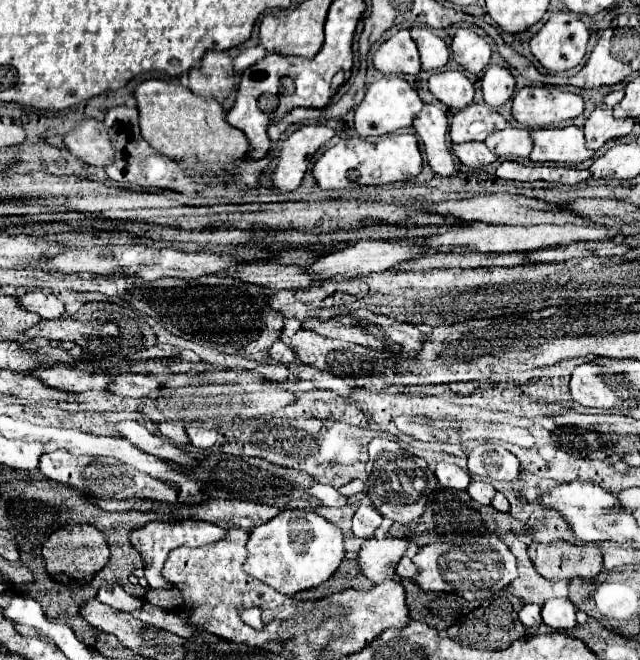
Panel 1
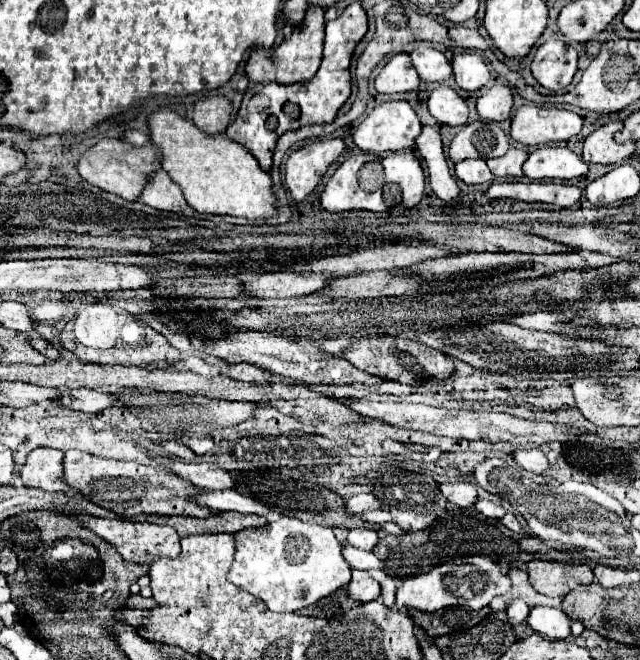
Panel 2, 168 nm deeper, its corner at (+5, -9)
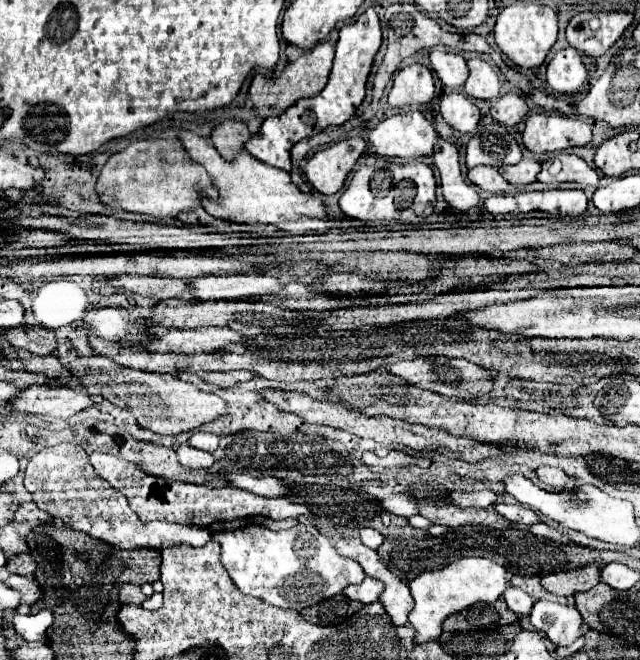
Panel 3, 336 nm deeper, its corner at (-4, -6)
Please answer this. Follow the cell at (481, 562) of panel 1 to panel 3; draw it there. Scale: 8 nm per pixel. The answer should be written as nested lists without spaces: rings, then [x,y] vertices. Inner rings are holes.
[[[463,557],[459,561],[449,563],[443,569],[421,573],[409,583],[409,587],[415,599],[409,623],[415,627],[415,641],[427,643],[439,639],[441,623],[445,621],[445,617],[475,603],[495,603],[509,587],[509,581],[507,581],[507,569],[501,567],[499,563],[483,557]]]

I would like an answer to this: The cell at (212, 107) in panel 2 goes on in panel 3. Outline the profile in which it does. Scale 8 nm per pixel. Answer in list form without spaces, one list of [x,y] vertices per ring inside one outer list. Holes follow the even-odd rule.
[[[227,119],[227,121],[219,123],[211,133],[211,141],[223,159],[231,159],[245,145],[245,141],[249,137],[251,137],[251,133],[249,133],[247,125],[243,121],[235,121],[235,119]]]

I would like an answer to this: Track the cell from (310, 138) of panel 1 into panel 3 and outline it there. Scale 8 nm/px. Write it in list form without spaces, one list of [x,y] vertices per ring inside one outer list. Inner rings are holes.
[[[349,137],[317,151],[305,163],[305,177],[309,185],[323,195],[337,193],[363,151],[365,141],[361,137]]]

